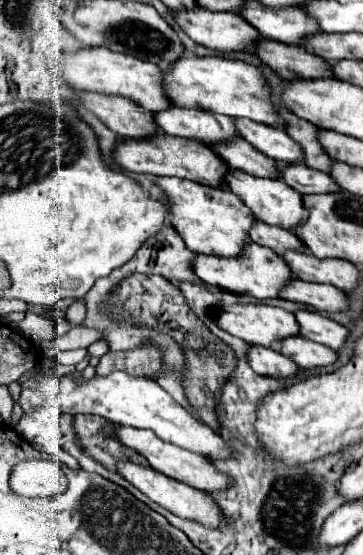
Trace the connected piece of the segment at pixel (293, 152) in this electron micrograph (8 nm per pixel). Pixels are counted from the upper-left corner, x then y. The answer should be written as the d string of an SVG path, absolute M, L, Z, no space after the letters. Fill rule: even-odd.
M234 119L240 135L252 143L258 151L276 159L278 163L302 163L302 147L286 135L284 129L276 129L250 119Z

